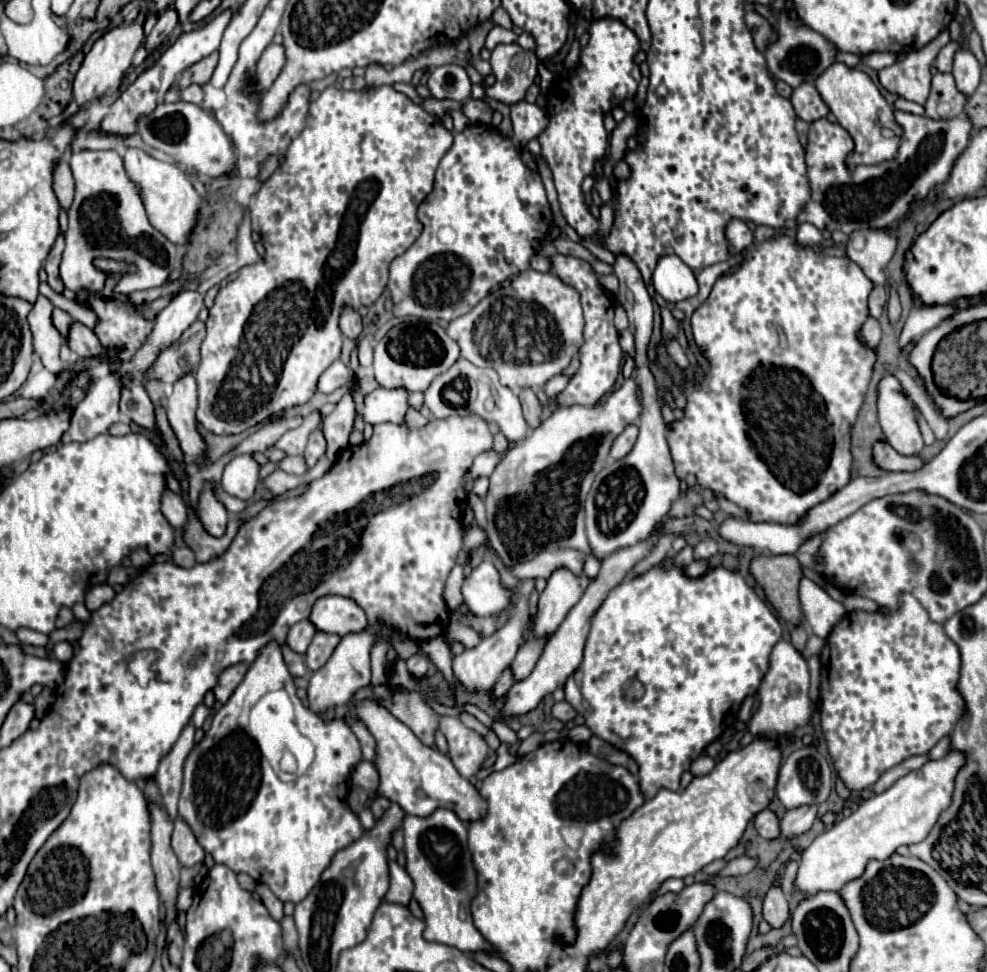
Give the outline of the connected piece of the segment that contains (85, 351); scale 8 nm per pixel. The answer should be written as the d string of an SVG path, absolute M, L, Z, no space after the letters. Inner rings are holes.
M73 321L69 327L67 345L79 357L95 357L95 355L103 353L103 347L101 347L97 335L79 321Z

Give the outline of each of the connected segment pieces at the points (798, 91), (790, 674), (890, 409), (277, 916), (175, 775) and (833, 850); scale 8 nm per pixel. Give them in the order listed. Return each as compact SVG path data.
M803 83L803 85L795 87L793 95L791 95L791 103L793 103L795 113L807 123L811 123L819 117L825 117L829 113L825 101L821 99L815 85L811 85L811 83Z
M779 641L769 657L769 669L759 687L759 707L749 719L749 731L753 735L775 737L781 733L793 733L805 725L813 715L813 703L809 699L809 669L805 657L789 643Z
M887 375L879 383L879 423L887 443L901 455L919 455L923 437L917 425L917 407L903 393L895 375Z
M259 883L255 891L257 891L257 895L261 897L263 905L267 907L269 915L271 915L275 921L281 921L281 917L283 917L283 903L281 903L273 893L271 893L271 889L269 889L269 887L265 887L263 883Z
M189 723L183 729L179 741L163 757L163 761L159 763L159 769L155 773L155 781L159 785L163 805L165 805L167 813L171 815L171 819L177 817L177 801L179 801L181 783L183 783L183 765L185 765L187 755L193 749L193 737L195 737L195 727L193 727L193 723Z
M949 749L945 757L927 761L921 769L907 773L887 791L861 803L849 817L817 835L815 841L803 851L795 887L803 893L839 891L847 881L861 877L867 861L883 861L891 857L897 847L923 841L937 823L939 815L951 805L955 777L963 767L965 753Z

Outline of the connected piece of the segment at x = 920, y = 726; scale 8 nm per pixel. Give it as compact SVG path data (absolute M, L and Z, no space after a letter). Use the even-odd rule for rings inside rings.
M907 593L903 595L903 605L899 611L891 611L889 615L883 615L879 611L875 613L865 613L865 611L855 611L855 613L847 613L829 633L827 637L827 645L823 649L821 655L821 729L823 735L827 739L829 745L829 755L833 757L835 769L839 771L841 779L845 781L845 785L853 791L865 789L875 785L875 781L891 767L899 765L901 761L913 757L913 755L921 755L931 751L945 735L949 735L955 727L955 721L959 721L961 711L963 711L963 699L959 697L959 691L955 689L955 681L959 679L959 649L955 649L955 643L943 633L943 625L941 623L933 623L927 615L927 611L919 605L919 601Z

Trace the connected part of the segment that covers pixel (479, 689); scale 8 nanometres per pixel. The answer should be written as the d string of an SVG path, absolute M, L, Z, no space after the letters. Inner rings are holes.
M535 579L523 581L519 591L519 603L515 607L515 611L509 615L509 621L505 623L505 627L501 627L497 633L483 637L481 643L473 649L465 649L461 655L457 655L453 659L453 675L455 679L471 693L489 693L493 689L493 685L497 683L497 679L501 677L501 673L511 665L511 661L515 659L515 653L521 645L521 635L523 635L523 627L527 623L527 597L533 592Z

